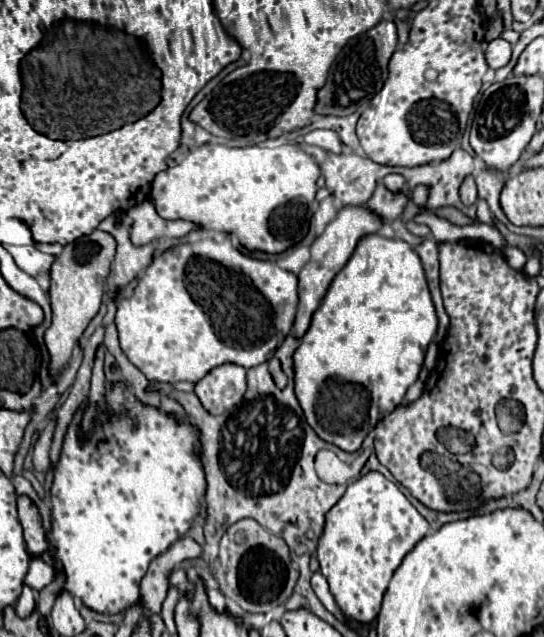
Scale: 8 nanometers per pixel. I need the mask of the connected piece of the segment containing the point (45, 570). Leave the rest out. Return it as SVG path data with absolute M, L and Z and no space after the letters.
M33 558L29 564L29 572L27 572L24 582L35 591L40 591L45 584L49 584L55 576L55 568L45 564L41 558Z

